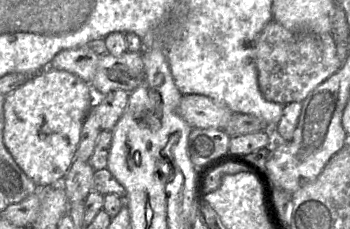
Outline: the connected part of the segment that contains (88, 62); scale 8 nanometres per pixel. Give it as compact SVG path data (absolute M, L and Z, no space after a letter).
M84 45L60 51L52 59L49 67L70 72L91 84L99 59L100 56L96 52Z

